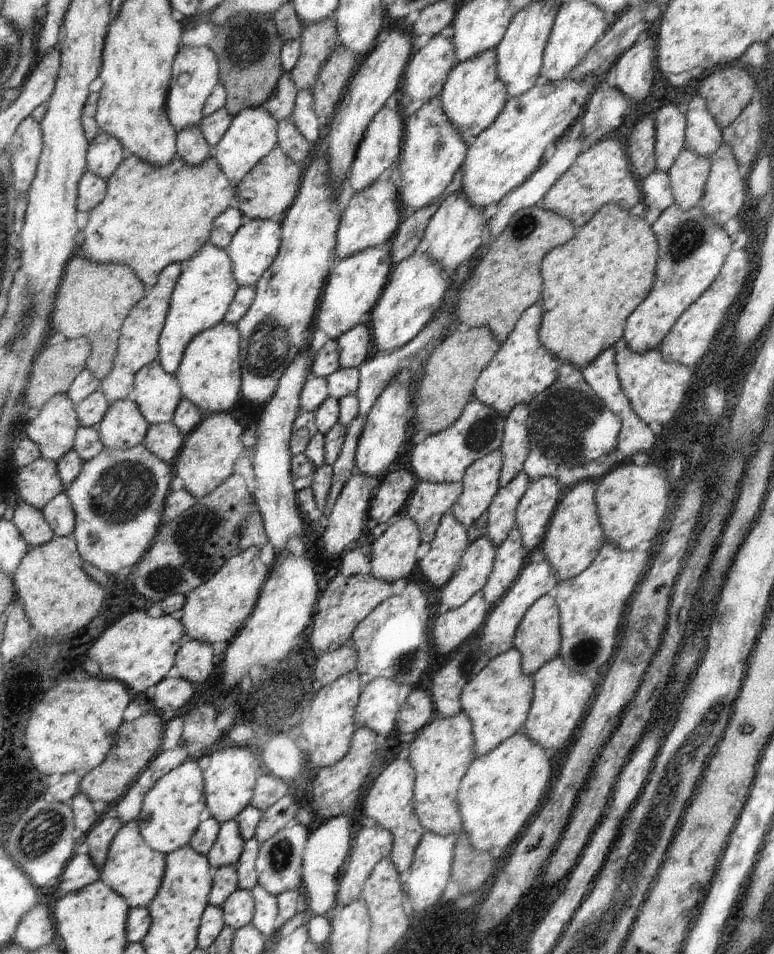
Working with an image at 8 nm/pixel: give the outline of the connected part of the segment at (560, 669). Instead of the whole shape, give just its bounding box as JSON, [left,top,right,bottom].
[523,656,595,754]

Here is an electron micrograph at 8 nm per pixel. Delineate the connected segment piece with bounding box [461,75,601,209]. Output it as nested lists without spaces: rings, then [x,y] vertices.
[[[589,75],[580,81],[540,82],[518,97],[510,97],[498,119],[469,144],[464,165],[461,192],[471,204],[487,208],[497,204],[520,187],[543,165],[543,157],[549,144],[557,144],[567,128],[584,112],[591,94],[600,82],[599,76]]]

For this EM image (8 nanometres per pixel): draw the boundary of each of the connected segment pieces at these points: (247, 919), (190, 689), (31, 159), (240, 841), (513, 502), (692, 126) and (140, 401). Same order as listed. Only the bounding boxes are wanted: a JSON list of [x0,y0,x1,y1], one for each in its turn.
[[222,891,256,932],[146,677,197,711],[9,116,44,195],[207,819,245,870],[486,470,531,548],[686,93,722,158],[131,363,182,425]]

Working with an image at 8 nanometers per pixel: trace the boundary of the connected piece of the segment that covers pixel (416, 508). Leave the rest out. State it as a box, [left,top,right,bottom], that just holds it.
[404,481,463,542]

